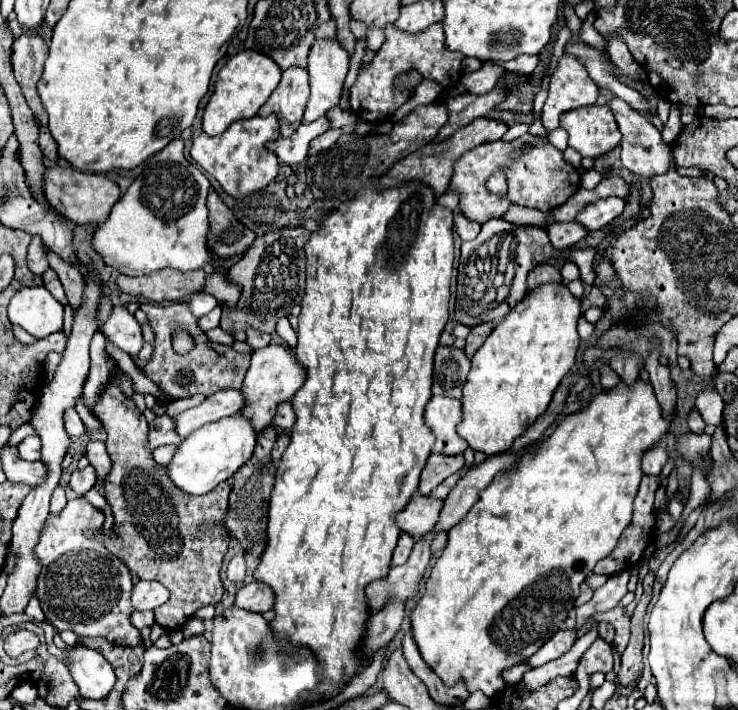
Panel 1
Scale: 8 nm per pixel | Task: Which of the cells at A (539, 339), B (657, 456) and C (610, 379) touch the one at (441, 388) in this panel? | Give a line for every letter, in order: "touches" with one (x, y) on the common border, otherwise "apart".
A: touches (466, 379)
B: apart
C: apart

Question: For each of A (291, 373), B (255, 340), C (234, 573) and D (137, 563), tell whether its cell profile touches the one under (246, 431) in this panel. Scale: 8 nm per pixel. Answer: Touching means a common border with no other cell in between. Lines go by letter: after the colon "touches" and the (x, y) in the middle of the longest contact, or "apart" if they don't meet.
A: touches (251, 422)
B: apart
C: apart
D: touches (187, 491)

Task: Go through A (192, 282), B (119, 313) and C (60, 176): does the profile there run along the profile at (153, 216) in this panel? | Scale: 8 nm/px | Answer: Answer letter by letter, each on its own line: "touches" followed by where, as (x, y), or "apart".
A: touches (167, 268)
B: apart
C: touches (108, 215)

